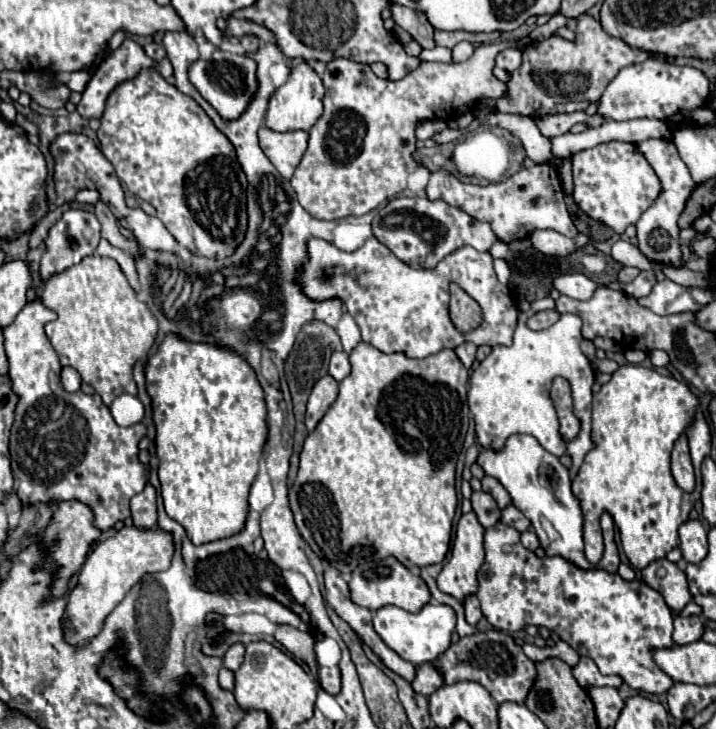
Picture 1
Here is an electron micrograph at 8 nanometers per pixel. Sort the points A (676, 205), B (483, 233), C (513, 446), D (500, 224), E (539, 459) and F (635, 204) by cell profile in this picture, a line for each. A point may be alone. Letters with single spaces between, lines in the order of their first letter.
A
B
C E
D
F

